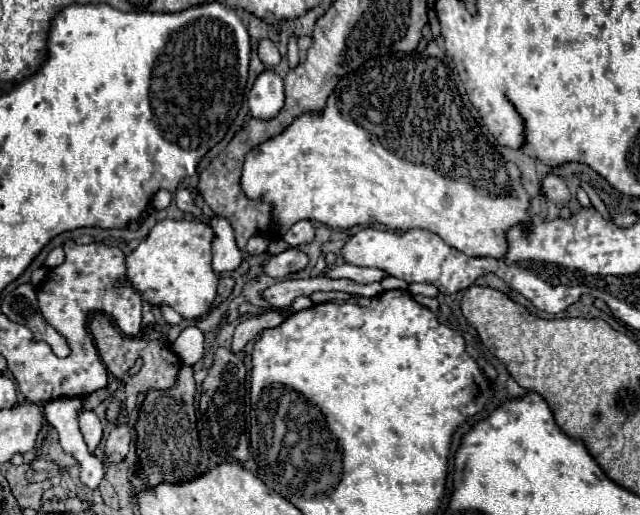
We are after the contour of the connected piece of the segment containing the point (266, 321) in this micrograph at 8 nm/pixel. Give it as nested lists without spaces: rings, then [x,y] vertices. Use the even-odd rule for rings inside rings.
[[[269,311],[265,315],[257,315],[257,317],[247,317],[243,319],[237,327],[235,327],[235,333],[233,333],[233,341],[231,341],[231,351],[233,353],[239,353],[247,341],[251,341],[257,333],[261,333],[263,329],[269,329],[269,327],[277,327],[285,321],[283,315],[279,315],[277,311]]]

